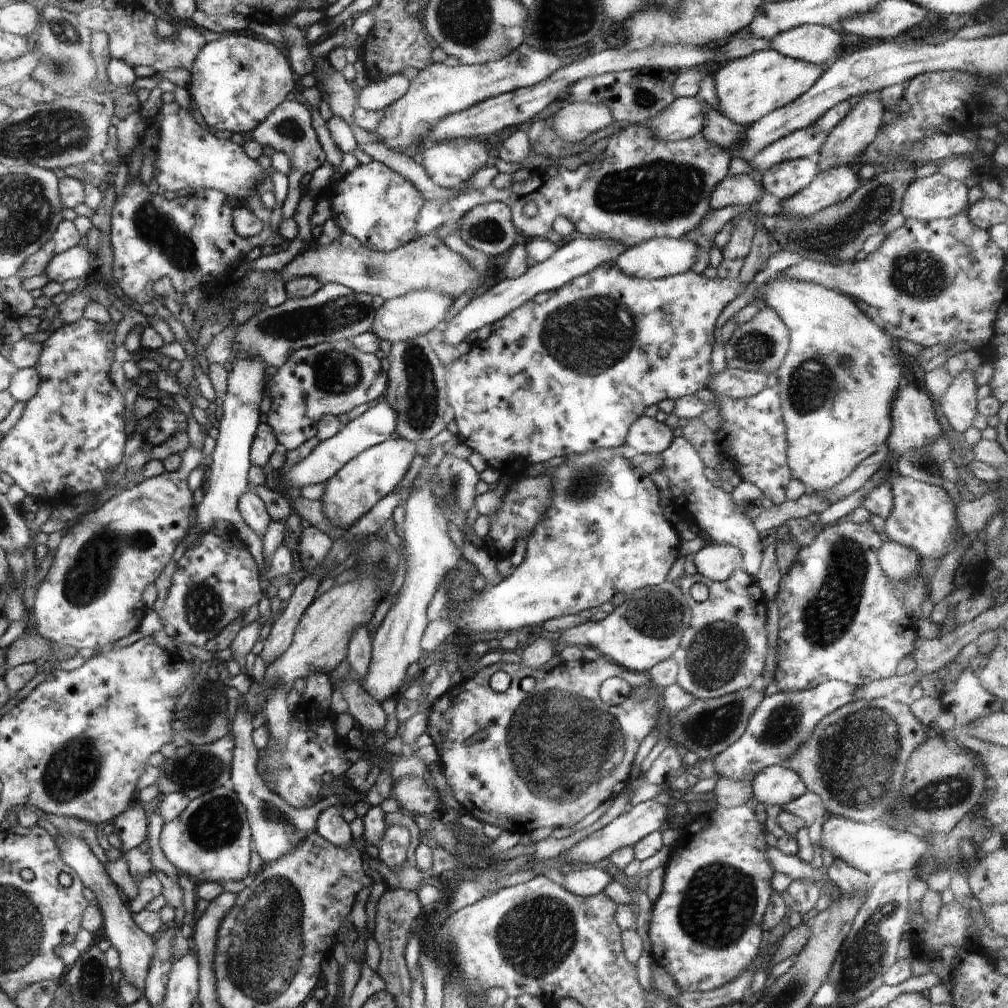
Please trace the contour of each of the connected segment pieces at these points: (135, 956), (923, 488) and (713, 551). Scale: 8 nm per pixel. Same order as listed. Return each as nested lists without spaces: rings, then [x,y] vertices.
[[[57,830],[57,847],[61,850],[62,861],[70,866],[74,874],[82,880],[82,885],[89,888],[96,896],[95,904],[100,908],[103,915],[104,932],[120,955],[120,970],[122,970],[123,979],[132,984],[138,990],[144,989],[150,958],[154,956],[155,938],[145,934],[135,923],[133,914],[128,906],[122,902],[120,892],[113,881],[108,877],[104,865],[94,856],[92,850],[84,840],[80,840],[73,834],[68,834],[63,830]]]
[[[900,475],[900,478],[898,476],[894,478],[894,482],[891,484],[891,492],[894,506],[892,506],[890,516],[886,518],[886,526],[884,527],[888,540],[898,542],[898,544],[902,544],[906,548],[912,548],[921,560],[943,558],[946,555],[946,548],[950,548],[950,540],[954,540],[954,536],[958,534],[958,522],[956,522],[957,506],[948,495],[948,492],[940,486],[919,482],[918,480],[913,480],[912,477],[904,477],[902,475]]]
[[[708,541],[705,547],[689,559],[697,573],[712,581],[726,581],[734,572],[742,569],[740,548],[731,545]]]

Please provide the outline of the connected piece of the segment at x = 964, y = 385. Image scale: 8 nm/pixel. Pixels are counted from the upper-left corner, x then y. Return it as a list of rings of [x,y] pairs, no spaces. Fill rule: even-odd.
[[[964,370],[952,378],[952,384],[938,400],[940,410],[958,434],[965,433],[973,426],[972,421],[977,415],[977,388],[973,372]]]

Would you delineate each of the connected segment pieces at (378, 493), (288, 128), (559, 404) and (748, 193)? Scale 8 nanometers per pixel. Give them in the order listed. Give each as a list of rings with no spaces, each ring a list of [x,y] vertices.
[[[404,438],[387,439],[385,442],[360,452],[344,464],[344,467],[336,472],[324,486],[323,504],[324,513],[328,520],[338,528],[348,529],[358,520],[362,519],[384,496],[391,494],[396,486],[402,482],[414,455],[419,449],[414,442]]]
[[[286,100],[282,102],[251,134],[252,139],[255,142],[258,142],[260,146],[270,146],[270,148],[273,148],[275,151],[282,152],[288,160],[290,160],[292,168],[287,174],[290,188],[288,190],[288,197],[282,204],[282,218],[292,218],[305,193],[305,190],[302,189],[303,177],[307,175],[311,176],[312,172],[316,171],[316,168],[319,168],[324,162],[327,162],[324,150],[322,149],[316,132],[312,127],[310,110],[308,110],[306,105],[296,102],[296,100]]]
[[[610,262],[610,264],[602,264],[602,266],[598,266],[598,268],[594,268],[592,272],[588,272],[588,274],[584,274],[579,278],[574,278],[574,280],[570,280],[570,283],[564,284],[562,288],[556,290],[554,292],[554,296],[552,298],[548,298],[546,302],[542,302],[542,304],[535,304],[533,300],[522,304],[520,308],[516,308],[514,312],[510,312],[508,316],[504,316],[502,320],[498,320],[497,323],[492,324],[492,335],[486,344],[483,344],[479,341],[474,342],[472,348],[470,348],[470,352],[466,352],[466,354],[461,355],[458,360],[454,360],[450,366],[445,368],[446,370],[446,389],[447,389],[447,402],[448,405],[452,407],[454,410],[454,418],[458,428],[458,438],[460,442],[465,444],[470,450],[474,451],[474,453],[480,454],[484,460],[486,460],[487,466],[498,471],[499,473],[511,473],[512,475],[521,475],[521,471],[525,470],[529,465],[536,464],[539,462],[546,462],[547,460],[552,460],[552,458],[568,458],[569,456],[584,454],[584,452],[590,452],[590,450],[598,450],[598,448],[608,448],[614,449],[616,447],[622,446],[625,444],[626,436],[630,430],[630,426],[643,416],[644,410],[649,406],[654,404],[658,405],[660,402],[666,399],[670,400],[678,400],[678,398],[682,398],[682,396],[695,395],[700,389],[706,389],[707,385],[710,381],[710,362],[712,360],[712,352],[713,346],[715,344],[715,324],[717,322],[718,316],[720,316],[721,312],[728,306],[737,296],[740,296],[744,290],[746,290],[748,284],[742,284],[742,280],[738,280],[738,278],[734,278],[734,280],[726,280],[726,278],[714,278],[710,279],[703,274],[696,274],[691,269],[688,272],[684,272],[684,274],[678,274],[676,276],[670,276],[664,279],[659,280],[649,280],[637,278],[634,276],[628,276],[626,272],[622,272],[618,266],[616,266],[616,262]]]
[[[755,175],[726,176],[710,197],[711,209],[722,209],[730,206],[751,207],[762,198],[765,189],[758,184]]]

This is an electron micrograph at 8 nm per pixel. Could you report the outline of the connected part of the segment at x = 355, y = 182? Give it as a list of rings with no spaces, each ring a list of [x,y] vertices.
[[[372,161],[368,164],[359,164],[351,172],[341,174],[337,180],[329,183],[325,192],[319,195],[319,199],[324,196],[330,204],[334,224],[343,233],[356,238],[360,245],[365,248],[370,248],[375,252],[388,253],[418,237],[416,234],[416,220],[418,220],[420,208],[425,202],[424,198],[420,196],[420,192],[408,180],[405,180],[400,174],[393,172],[388,166],[380,162]]]

